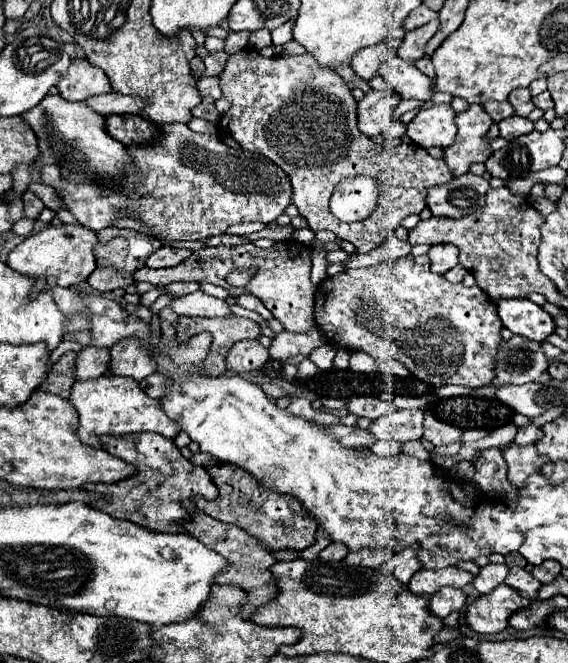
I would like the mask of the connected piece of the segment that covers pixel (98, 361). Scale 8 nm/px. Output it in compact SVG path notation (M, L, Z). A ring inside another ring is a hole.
M84 347L76 359L76 379L96 379L102 377L110 367L110 349L104 347Z

